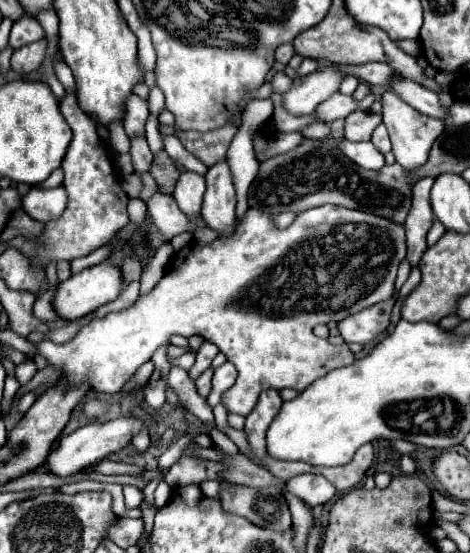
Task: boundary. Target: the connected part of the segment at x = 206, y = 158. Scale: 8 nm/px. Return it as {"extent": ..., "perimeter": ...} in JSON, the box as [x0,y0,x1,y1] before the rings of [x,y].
{"extent":[176,124,237,167],"perimeter":[[[232,124],[225,125],[220,129],[198,133],[198,131],[180,131],[176,129],[176,137],[182,141],[182,145],[196,155],[206,167],[212,167],[214,163],[223,161],[230,143],[237,133]]]}

